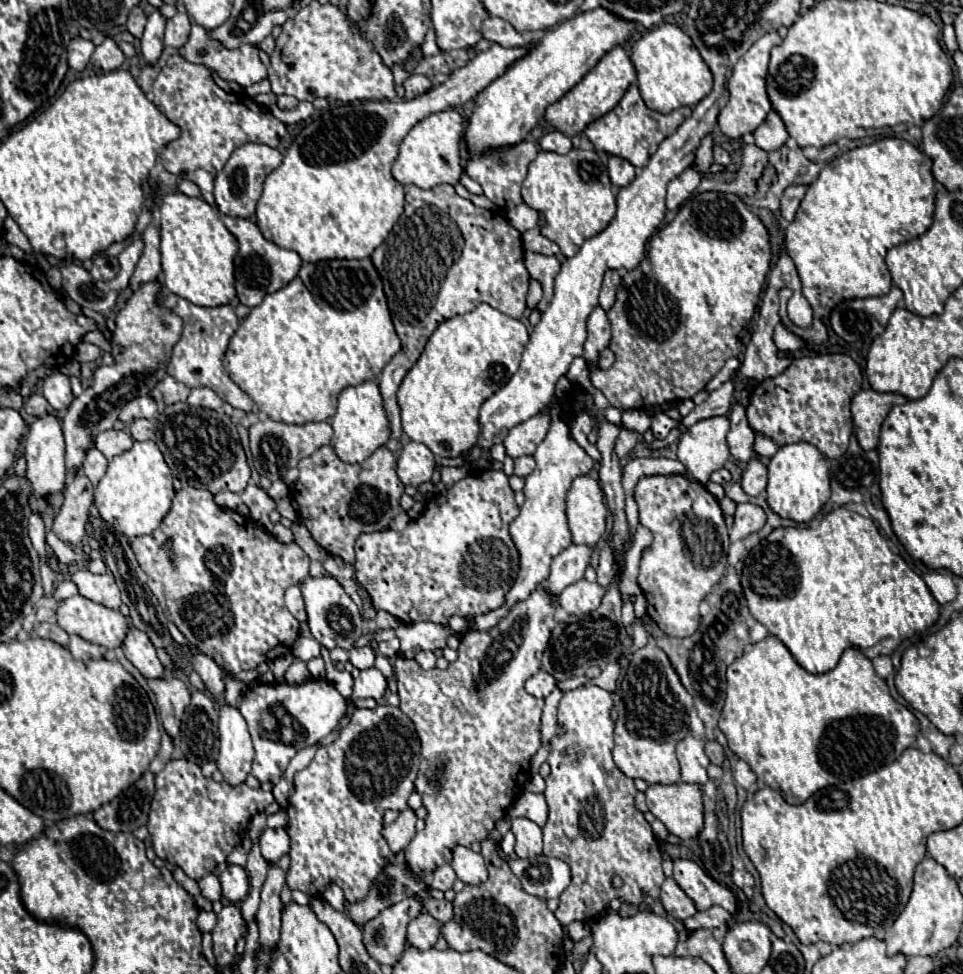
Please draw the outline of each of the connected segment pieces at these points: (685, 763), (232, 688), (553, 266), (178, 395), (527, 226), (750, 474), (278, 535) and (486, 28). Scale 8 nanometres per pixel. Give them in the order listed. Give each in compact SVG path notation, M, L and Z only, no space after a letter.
M692 730L688 732L686 738L682 738L676 744L676 756L682 768L682 782L690 782L690 784L706 784L708 774L706 768L710 764L708 756L704 754L704 740L694 738Z
M226 678L226 704L230 706L236 706L238 704L238 698L244 694L248 686L244 682L238 682L238 680L232 680L232 678Z
M526 252L524 254L524 266L528 268L530 276L534 280L538 280L544 288L544 298L538 304L538 310L544 312L552 300L554 278L560 272L560 258L558 256L544 256L544 254L536 254L536 252Z
M166 376L152 392L150 392L150 396L152 398L162 398L164 402L166 402L166 406L170 406L170 404L174 404L174 402L184 402L186 398L188 398L188 394L190 394L190 388L186 386L186 384L182 384L182 382L178 382L178 380L174 380L172 376Z
M520 204L520 206L512 208L512 210L506 214L506 218L508 218L508 222L510 222L520 234L524 234L526 230L532 230L532 228L538 226L538 212L532 210L532 208L528 208L526 204Z
M754 456L748 462L748 468L744 470L744 476L742 476L744 492L748 492L750 496L758 496L766 488L766 480L768 480L766 466L758 456Z
M280 522L274 524L272 535L280 542L284 544L289 544L293 542L293 534L291 530L285 526L282 526Z
M488 18L482 24L482 36L500 46L524 46L526 40L502 18Z

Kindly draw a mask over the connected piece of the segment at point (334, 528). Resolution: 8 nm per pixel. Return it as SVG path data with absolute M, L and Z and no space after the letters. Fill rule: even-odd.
M322 446L322 448L318 448L318 452L314 452L314 456L308 456L306 460L300 460L300 464L298 464L300 478L294 484L292 498L298 504L300 522L308 528L312 538L330 556L340 556L346 564L354 564L354 542L356 542L356 538L360 534L364 534L364 532L388 530L390 522L402 512L400 498L404 494L404 484L396 476L396 462L398 462L398 458L386 446L380 446L362 464L346 464L346 462L342 462L336 456L332 446Z

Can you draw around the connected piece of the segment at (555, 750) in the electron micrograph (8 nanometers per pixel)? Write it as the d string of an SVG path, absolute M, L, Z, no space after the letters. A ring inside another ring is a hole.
M594 684L564 692L558 704L558 726L564 734L550 740L548 764L552 772L546 778L544 790L550 812L542 830L544 854L568 862L572 870L572 882L560 894L560 906L554 912L564 926L574 920L592 920L608 908L612 898L640 904L642 892L646 892L656 900L666 878L658 840L644 814L634 806L638 794L634 780L624 776L612 760L614 722L610 720L610 710L610 694ZM572 744L582 748L580 764L566 764L562 758L564 750ZM614 876L620 876L624 882L620 890L612 886Z

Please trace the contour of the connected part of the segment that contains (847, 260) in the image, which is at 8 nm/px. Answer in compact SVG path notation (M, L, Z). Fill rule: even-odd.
M882 138L870 146L860 146L844 152L822 168L816 182L806 190L806 196L796 212L794 222L786 226L786 252L796 264L802 294L814 310L814 320L808 328L790 322L786 302L792 296L790 288L780 292L780 318L786 328L810 344L826 340L826 316L846 298L882 296L892 288L890 272L884 258L870 246L864 236L862 218L908 218L908 232L920 236L928 230L930 204L934 212L934 176L930 158L914 144L902 138ZM886 192L892 192L886 198ZM854 194L854 196L850 196Z

